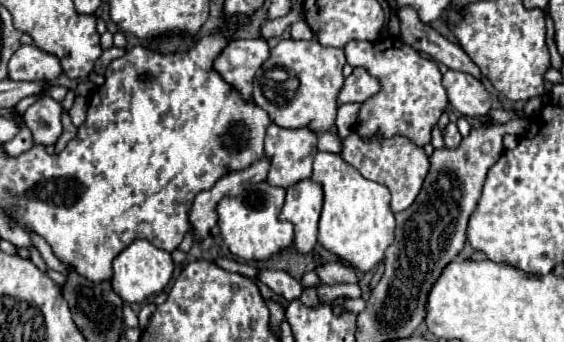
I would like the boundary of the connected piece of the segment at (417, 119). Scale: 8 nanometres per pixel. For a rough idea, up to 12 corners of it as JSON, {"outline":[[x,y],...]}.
{"outline":[[395,36],[353,40],[351,66],[381,90],[361,104],[363,140],[421,148],[449,106],[437,62]]}

